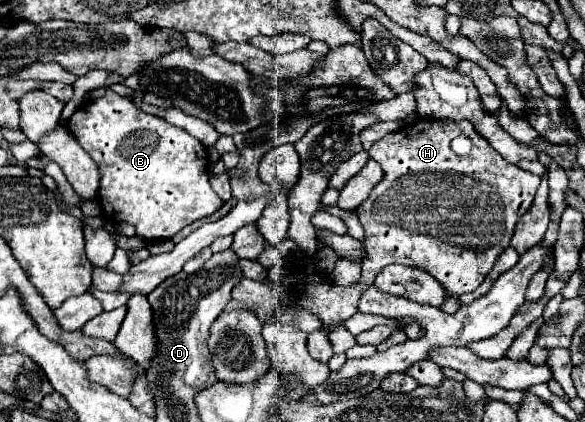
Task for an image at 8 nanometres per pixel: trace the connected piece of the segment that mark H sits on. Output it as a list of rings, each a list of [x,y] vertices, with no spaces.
[[[418,120],[412,124],[402,126],[398,134],[388,134],[386,138],[378,140],[370,150],[370,156],[384,168],[384,178],[376,184],[370,198],[362,202],[356,210],[360,224],[366,230],[366,258],[362,262],[362,282],[358,286],[338,288],[314,272],[304,268],[304,258],[286,258],[286,266],[294,274],[290,282],[298,280],[306,284],[306,294],[298,296],[298,304],[306,310],[312,310],[320,316],[322,324],[338,324],[358,312],[358,298],[362,294],[362,286],[370,286],[376,274],[386,264],[406,264],[420,270],[426,270],[434,276],[450,294],[466,294],[474,292],[484,278],[494,268],[496,258],[508,248],[516,222],[520,216],[530,208],[534,194],[540,186],[540,176],[520,170],[516,164],[498,158],[490,144],[476,134],[472,122],[458,120],[458,122],[430,122]]]

